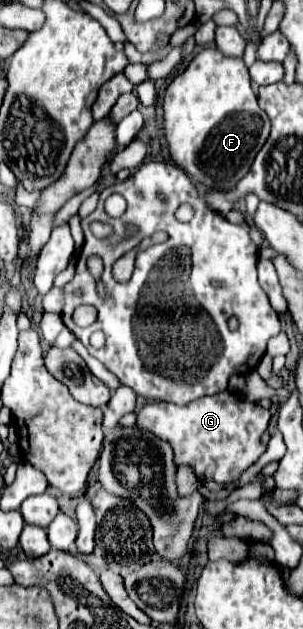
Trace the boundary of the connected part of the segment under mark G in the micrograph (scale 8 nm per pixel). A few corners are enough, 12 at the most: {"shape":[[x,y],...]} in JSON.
{"shape":[[220,392],[146,404],[138,428],[176,464],[232,482],[266,450],[270,412]]}

